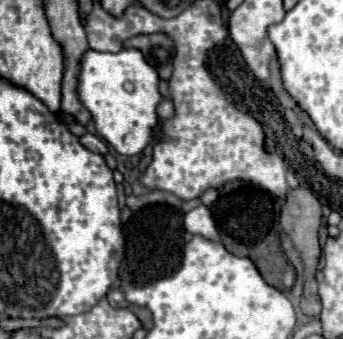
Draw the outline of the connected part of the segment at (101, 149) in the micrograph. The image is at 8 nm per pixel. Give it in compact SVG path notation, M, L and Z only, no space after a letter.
M85 133L85 135L81 135L81 137L79 137L79 143L81 143L85 149L93 151L93 153L101 153L101 155L105 155L105 153L107 153L107 145L105 145L97 135Z

